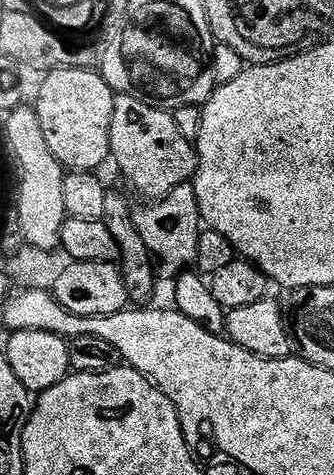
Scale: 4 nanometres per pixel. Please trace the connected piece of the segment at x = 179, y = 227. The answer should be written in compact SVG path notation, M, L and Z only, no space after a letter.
M184 183L164 199L144 206L148 207L137 210L134 215L138 233L142 241L146 241L146 249L152 254L159 278L175 280L177 275L183 275L195 264L200 244L202 220L195 186L192 183Z

